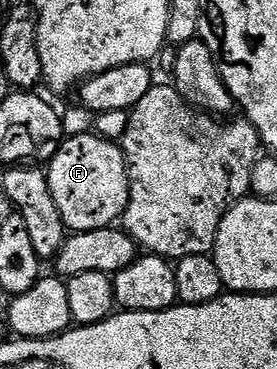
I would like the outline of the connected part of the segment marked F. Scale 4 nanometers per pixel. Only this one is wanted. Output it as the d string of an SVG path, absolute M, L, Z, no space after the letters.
M97 133L70 137L57 148L48 168L52 197L63 221L74 233L115 226L130 200L130 178L121 146Z

